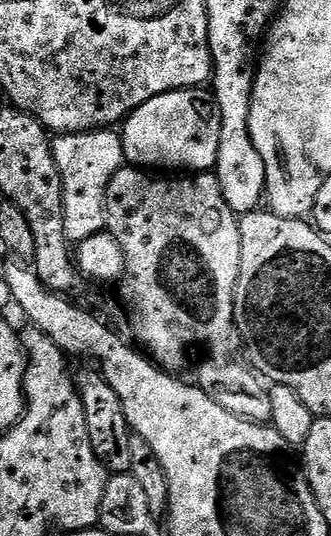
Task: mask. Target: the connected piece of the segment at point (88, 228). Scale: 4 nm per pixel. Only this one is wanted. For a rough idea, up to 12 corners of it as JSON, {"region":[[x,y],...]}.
{"region":[[111,128],[52,141],[64,188],[64,235],[106,229],[110,179],[125,168]]}

